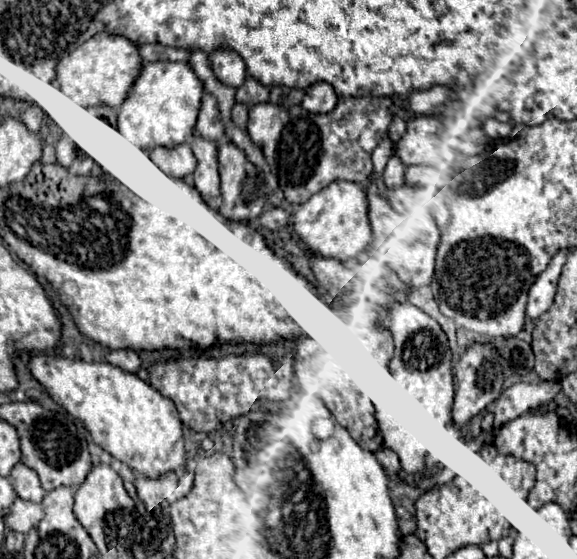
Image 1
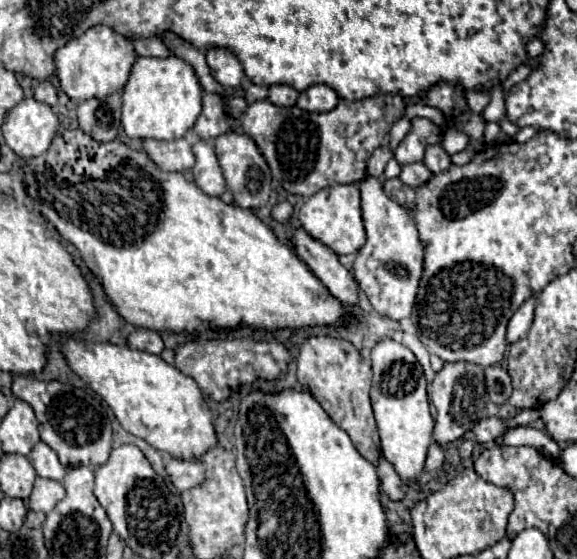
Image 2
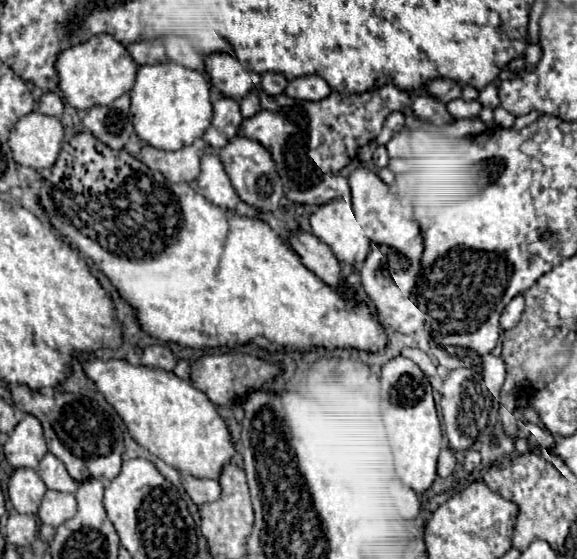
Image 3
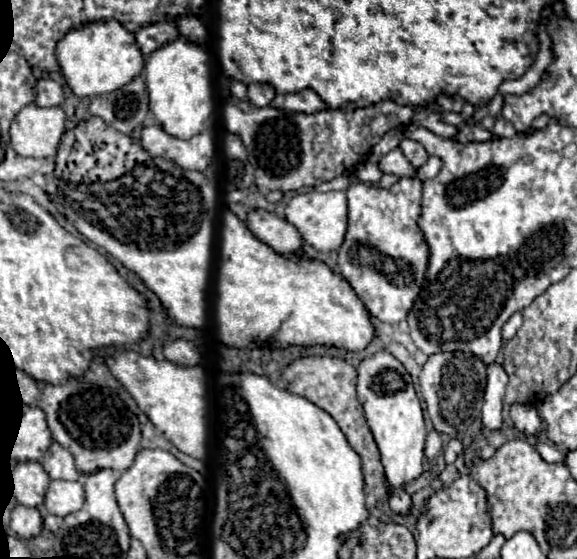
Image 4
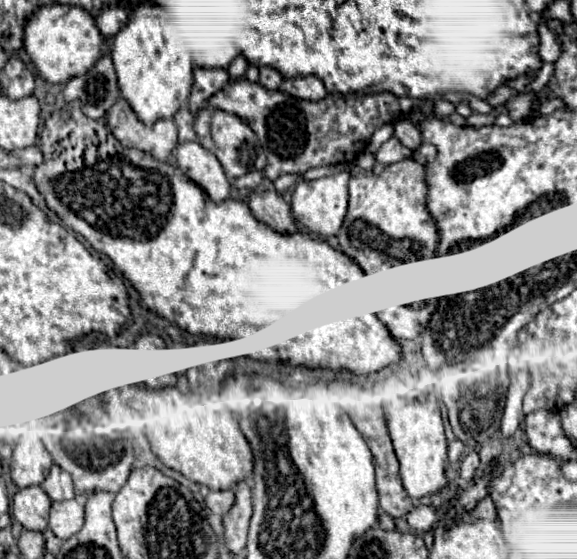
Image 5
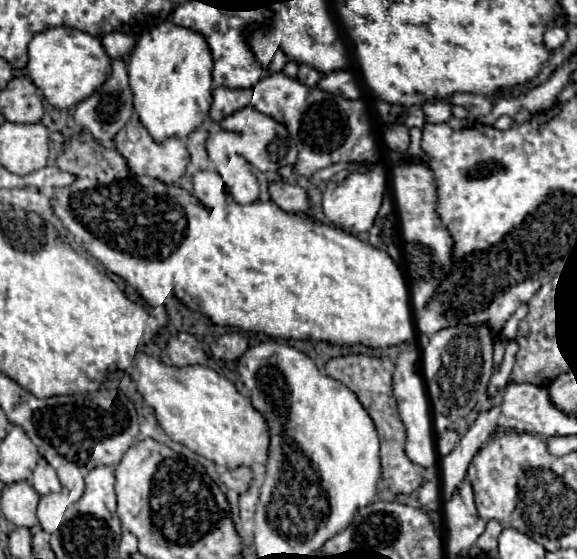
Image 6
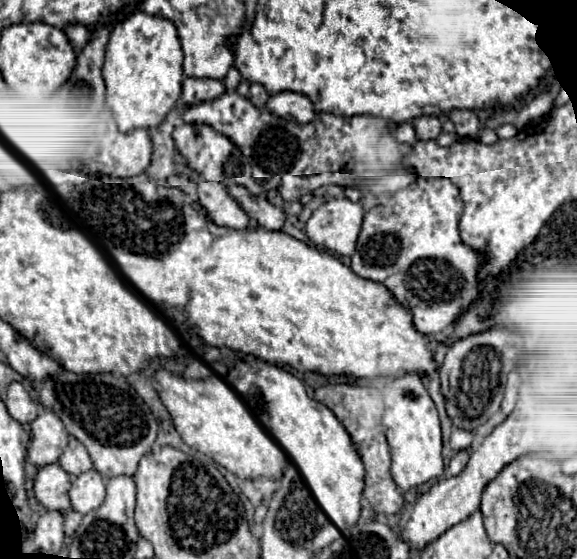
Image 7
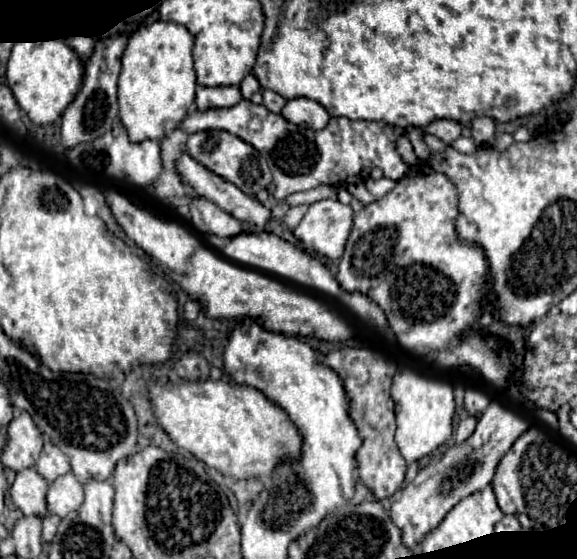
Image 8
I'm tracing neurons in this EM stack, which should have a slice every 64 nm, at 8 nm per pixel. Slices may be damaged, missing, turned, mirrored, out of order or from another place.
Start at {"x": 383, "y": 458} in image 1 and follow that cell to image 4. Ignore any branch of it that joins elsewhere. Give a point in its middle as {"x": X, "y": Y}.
{"x": 399, "y": 501}

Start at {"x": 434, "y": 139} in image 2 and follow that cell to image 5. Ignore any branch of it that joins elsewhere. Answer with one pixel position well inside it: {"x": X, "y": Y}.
{"x": 393, "y": 151}

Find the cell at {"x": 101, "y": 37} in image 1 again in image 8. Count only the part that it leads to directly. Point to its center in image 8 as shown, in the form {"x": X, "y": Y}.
{"x": 46, "y": 76}

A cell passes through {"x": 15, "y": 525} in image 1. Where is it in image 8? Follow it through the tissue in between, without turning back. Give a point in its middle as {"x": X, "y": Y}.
{"x": 65, "y": 495}

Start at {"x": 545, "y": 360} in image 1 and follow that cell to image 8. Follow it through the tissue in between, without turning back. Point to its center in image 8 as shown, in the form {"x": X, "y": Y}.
{"x": 575, "y": 345}

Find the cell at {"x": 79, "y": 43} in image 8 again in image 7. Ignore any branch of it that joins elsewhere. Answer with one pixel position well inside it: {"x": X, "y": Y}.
{"x": 80, "y": 35}

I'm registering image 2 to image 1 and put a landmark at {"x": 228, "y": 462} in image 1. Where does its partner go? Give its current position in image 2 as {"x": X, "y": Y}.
{"x": 232, "y": 451}

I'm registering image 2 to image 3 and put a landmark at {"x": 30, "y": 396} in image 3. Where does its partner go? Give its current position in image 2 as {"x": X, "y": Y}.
{"x": 22, "y": 385}

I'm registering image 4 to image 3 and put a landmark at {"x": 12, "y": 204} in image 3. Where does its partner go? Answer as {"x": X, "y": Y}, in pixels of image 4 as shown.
{"x": 12, "y": 193}

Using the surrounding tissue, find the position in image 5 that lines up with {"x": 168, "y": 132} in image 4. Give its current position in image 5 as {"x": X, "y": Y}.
{"x": 136, "y": 120}

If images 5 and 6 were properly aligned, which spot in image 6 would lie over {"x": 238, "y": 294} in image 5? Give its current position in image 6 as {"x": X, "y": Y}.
{"x": 263, "y": 286}

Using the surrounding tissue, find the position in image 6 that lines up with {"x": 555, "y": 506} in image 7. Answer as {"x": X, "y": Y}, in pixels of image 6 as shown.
{"x": 548, "y": 483}

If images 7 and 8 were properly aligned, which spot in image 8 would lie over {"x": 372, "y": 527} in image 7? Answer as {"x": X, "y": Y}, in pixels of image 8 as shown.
{"x": 371, "y": 508}

